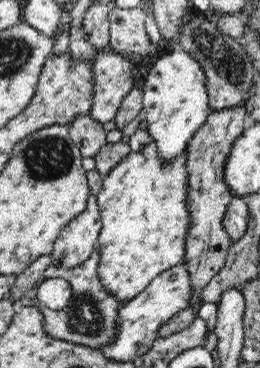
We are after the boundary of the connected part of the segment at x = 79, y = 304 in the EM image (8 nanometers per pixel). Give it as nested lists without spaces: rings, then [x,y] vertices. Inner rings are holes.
[[[96,248],[90,258],[81,265],[73,266],[73,268],[51,265],[43,273],[43,280],[45,278],[63,278],[73,289],[71,300],[63,310],[51,310],[42,306],[37,297],[41,282],[25,292],[25,295],[19,300],[19,307],[36,306],[39,308],[44,316],[44,331],[49,336],[98,350],[101,345],[106,345],[114,339],[117,332],[115,322],[118,310],[127,302],[127,300],[117,300],[103,291],[96,271],[99,262],[101,262],[101,251]]]

